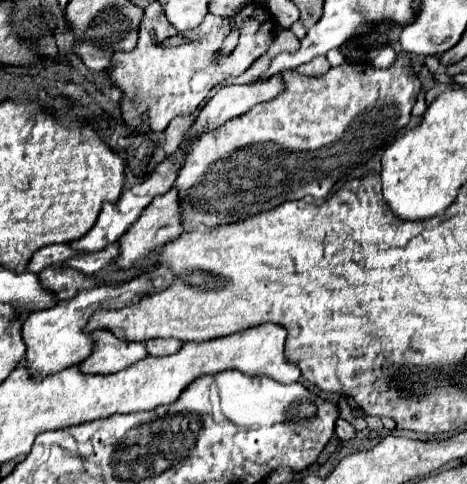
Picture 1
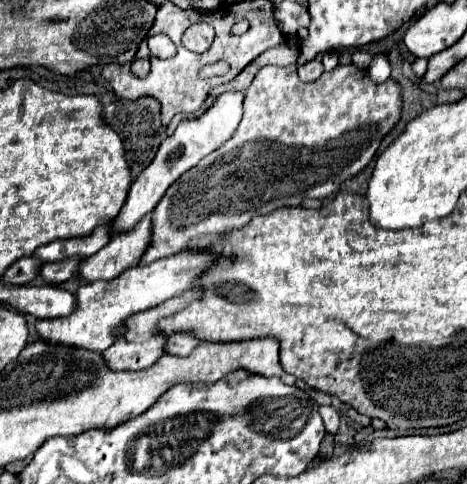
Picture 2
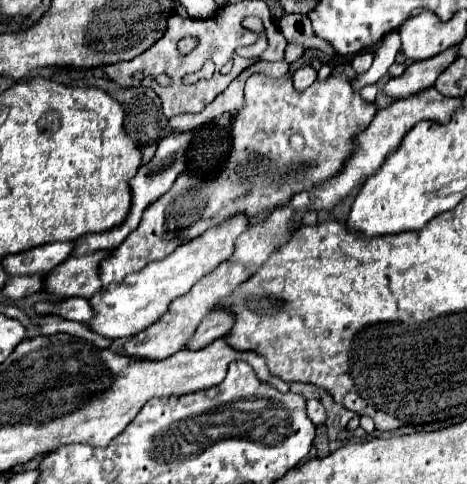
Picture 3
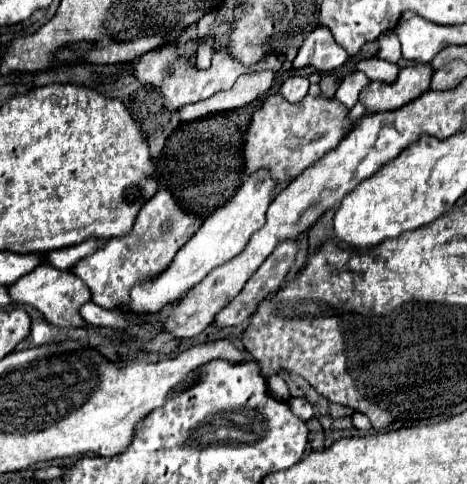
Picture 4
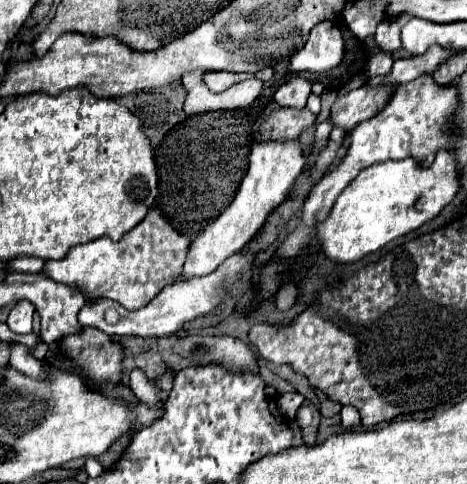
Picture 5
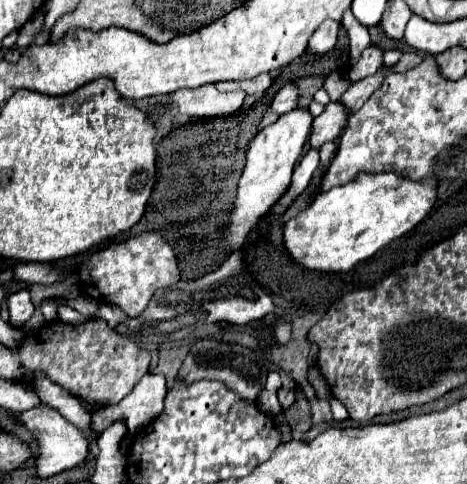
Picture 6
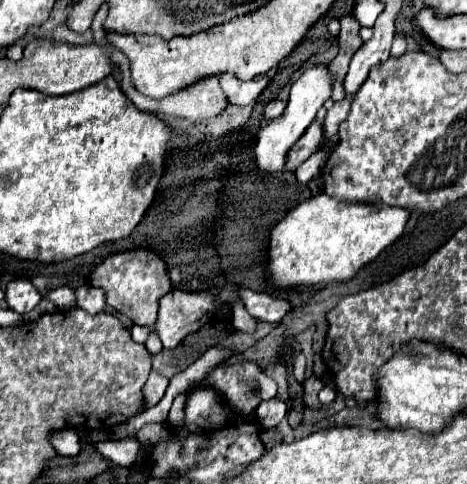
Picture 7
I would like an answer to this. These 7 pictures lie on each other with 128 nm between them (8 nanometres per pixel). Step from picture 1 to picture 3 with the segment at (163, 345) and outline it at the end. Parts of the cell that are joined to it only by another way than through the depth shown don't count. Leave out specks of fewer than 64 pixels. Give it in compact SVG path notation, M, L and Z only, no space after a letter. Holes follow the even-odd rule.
M212 310L202 322L200 328L196 328L196 332L192 334L192 340L188 340L186 348L188 350L200 350L204 346L208 346L210 342L218 340L224 336L224 332L228 332L234 324L234 318L228 312L222 310Z

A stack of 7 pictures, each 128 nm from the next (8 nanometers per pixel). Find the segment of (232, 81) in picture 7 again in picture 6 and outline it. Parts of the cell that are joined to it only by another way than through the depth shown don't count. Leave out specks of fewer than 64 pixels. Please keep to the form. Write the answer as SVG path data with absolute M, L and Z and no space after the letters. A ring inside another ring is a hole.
M260 74L252 80L238 80L238 82L216 82L216 88L218 90L224 90L224 92L230 92L230 90L244 90L248 94L254 94L254 92L264 92L272 85L272 78L270 74Z

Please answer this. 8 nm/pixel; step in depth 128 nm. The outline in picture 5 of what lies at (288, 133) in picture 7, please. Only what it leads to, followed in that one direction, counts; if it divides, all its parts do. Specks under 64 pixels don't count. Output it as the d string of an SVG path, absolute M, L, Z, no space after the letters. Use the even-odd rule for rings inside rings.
M298 140L254 142L252 152L250 152L248 172L234 200L212 224L208 224L192 240L190 250L186 254L184 268L182 268L182 280L214 272L228 256L240 252L250 242L250 238L256 236L256 232L262 228L268 214L286 198L288 190L298 180L302 168L304 168L304 156L302 156L302 146Z

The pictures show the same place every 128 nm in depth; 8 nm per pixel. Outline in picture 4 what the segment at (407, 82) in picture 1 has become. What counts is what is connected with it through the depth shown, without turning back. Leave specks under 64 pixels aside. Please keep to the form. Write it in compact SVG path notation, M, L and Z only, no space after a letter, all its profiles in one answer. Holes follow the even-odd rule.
M280 92L268 94L262 100L262 106L252 114L250 126L246 130L244 140L244 174L250 176L258 170L268 170L278 186L288 184L304 168L310 168L320 160L326 152L336 148L336 144L354 128L350 122L350 110L344 108L334 96L328 98L324 94L310 96L306 94L304 100L296 104L288 104ZM160 188L148 204L136 216L136 224L128 232L128 236L108 240L106 248L94 252L92 256L82 258L72 272L84 280L84 284L92 292L92 300L102 308L116 308L130 300L130 288L142 280L148 280L160 274L176 256L176 252L188 242L192 234L202 226L202 218L184 212L184 208L176 202L170 190Z

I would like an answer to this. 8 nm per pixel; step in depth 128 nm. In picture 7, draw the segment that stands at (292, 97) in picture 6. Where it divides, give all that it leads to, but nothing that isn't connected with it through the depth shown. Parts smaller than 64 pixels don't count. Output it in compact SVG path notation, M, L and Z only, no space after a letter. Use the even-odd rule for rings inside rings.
M272 100L268 106L266 106L266 112L264 112L264 118L268 118L268 120L272 120L272 118L276 118L276 116L280 116L282 112L284 112L284 108L286 108L286 102L284 100Z

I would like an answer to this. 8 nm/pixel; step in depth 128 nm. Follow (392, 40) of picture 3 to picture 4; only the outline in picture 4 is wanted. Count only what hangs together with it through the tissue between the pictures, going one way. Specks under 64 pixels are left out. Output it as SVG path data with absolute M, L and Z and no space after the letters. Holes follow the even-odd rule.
M352 72L350 76L346 76L340 84L340 88L336 90L336 98L346 106L352 108L358 102L358 96L362 92L362 88L370 82L370 78L364 72Z

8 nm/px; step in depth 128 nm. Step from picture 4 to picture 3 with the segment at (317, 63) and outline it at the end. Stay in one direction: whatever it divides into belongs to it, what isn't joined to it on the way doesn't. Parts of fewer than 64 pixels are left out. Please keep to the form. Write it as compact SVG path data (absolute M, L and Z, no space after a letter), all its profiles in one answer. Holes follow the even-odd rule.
M282 12L280 16L280 30L286 36L288 42L300 44L304 50L320 50L326 56L332 56L334 50L330 44L326 44L324 40L320 40L310 26L310 20L306 14L290 14L290 12Z

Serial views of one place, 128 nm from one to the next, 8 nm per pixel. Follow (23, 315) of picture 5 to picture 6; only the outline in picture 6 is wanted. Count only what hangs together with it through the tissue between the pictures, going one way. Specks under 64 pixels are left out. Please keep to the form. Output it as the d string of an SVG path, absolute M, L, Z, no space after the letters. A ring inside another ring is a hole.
M18 290L10 294L10 324L20 328L30 320L34 312L34 304L30 302L30 292L28 290Z

